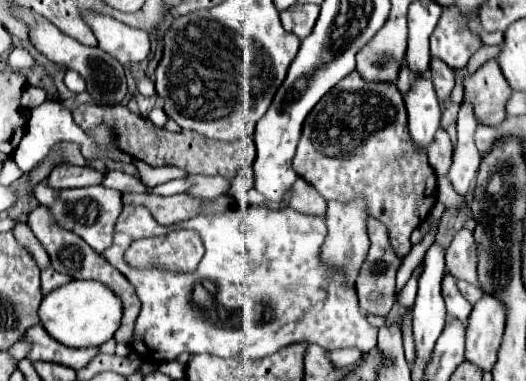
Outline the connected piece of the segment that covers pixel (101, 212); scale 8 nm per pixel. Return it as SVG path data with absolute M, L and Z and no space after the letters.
M89 186L89 188L73 188L73 190L59 190L59 198L51 208L59 226L79 234L93 250L103 252L111 246L111 238L115 234L115 218L121 214L121 192L103 188L103 186Z

